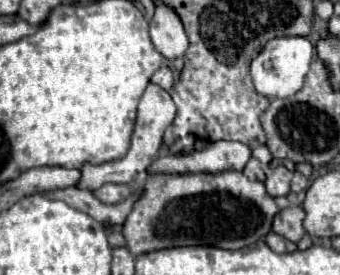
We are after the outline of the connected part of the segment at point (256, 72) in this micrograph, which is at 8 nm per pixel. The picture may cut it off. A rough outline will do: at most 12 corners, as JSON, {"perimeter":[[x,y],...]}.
{"perimeter":[[276,37],[250,63],[266,97],[300,91],[314,45]]}

